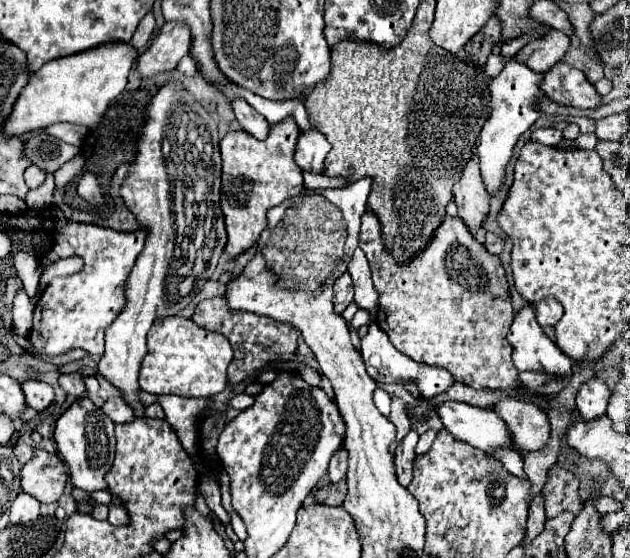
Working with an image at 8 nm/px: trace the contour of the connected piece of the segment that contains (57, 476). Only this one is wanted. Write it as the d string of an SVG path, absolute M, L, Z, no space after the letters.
M36 448L34 456L20 470L22 492L34 496L42 504L56 502L66 486L66 466L56 454Z

